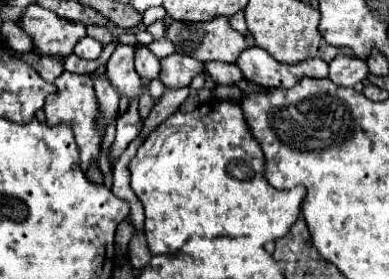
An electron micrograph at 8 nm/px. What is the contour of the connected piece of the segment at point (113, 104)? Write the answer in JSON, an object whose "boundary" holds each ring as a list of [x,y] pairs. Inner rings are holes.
{"boundary":[[[95,76],[95,90],[101,110],[101,120],[97,122],[97,126],[107,128],[119,110],[119,92],[111,86],[111,82],[105,76]]]}

